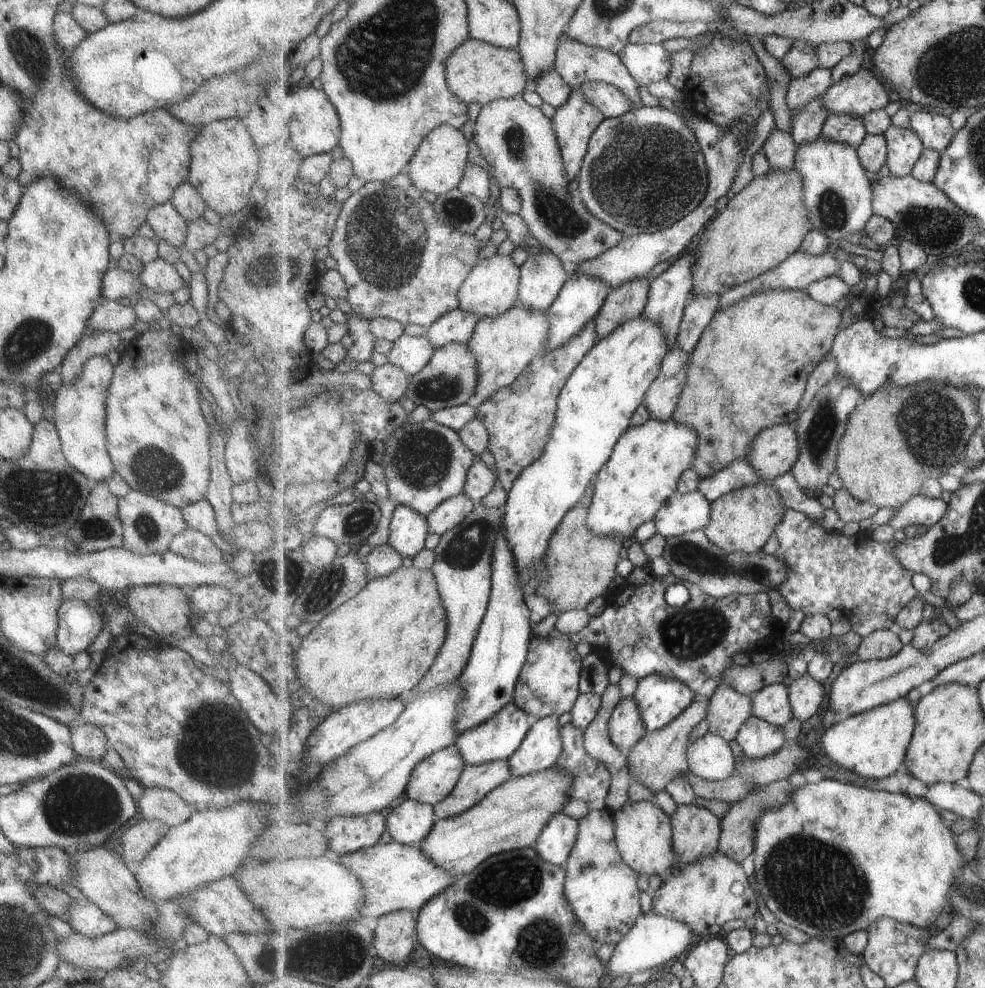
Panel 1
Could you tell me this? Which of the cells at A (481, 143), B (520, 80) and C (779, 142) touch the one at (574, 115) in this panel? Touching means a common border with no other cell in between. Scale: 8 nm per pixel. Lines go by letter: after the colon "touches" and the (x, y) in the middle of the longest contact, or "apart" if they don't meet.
A: touches (560, 149)
B: apart
C: apart

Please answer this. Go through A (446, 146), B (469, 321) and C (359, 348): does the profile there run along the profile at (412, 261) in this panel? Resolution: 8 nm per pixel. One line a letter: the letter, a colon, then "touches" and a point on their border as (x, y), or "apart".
A: touches (413, 181)
B: touches (444, 313)
C: touches (362, 314)

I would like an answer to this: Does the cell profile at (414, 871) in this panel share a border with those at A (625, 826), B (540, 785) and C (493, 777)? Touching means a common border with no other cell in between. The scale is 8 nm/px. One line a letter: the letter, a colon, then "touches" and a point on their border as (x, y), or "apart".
A: apart
B: touches (436, 862)
C: apart

